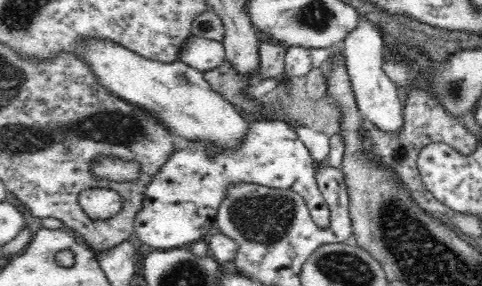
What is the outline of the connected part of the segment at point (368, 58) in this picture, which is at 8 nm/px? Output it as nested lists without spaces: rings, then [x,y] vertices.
[[[362,18],[354,31],[351,31],[341,43],[345,66],[349,73],[355,93],[355,100],[362,117],[386,133],[396,133],[403,130],[403,97],[399,95],[396,84],[382,70],[382,61],[387,51],[380,35],[380,28],[366,18]]]

